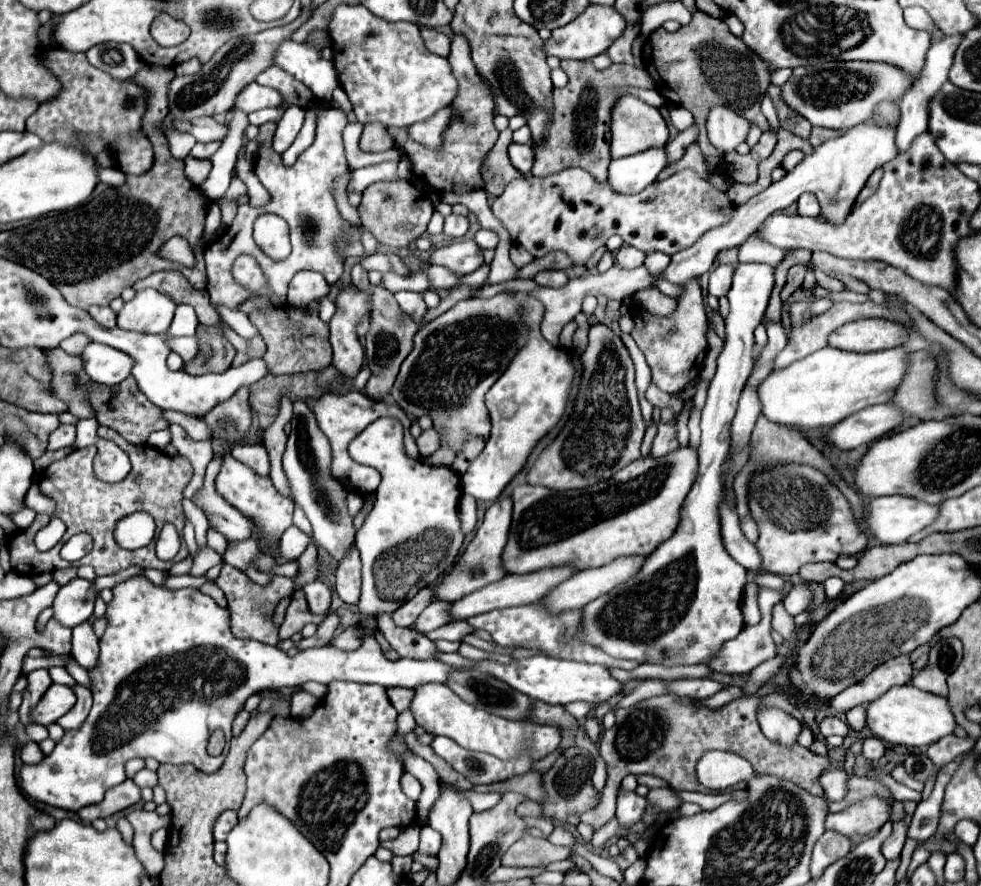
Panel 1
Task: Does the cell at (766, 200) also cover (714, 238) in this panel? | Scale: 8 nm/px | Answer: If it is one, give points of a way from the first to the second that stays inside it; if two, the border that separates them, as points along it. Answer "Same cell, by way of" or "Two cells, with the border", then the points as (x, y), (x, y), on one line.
Same cell, by way of (741, 219)

